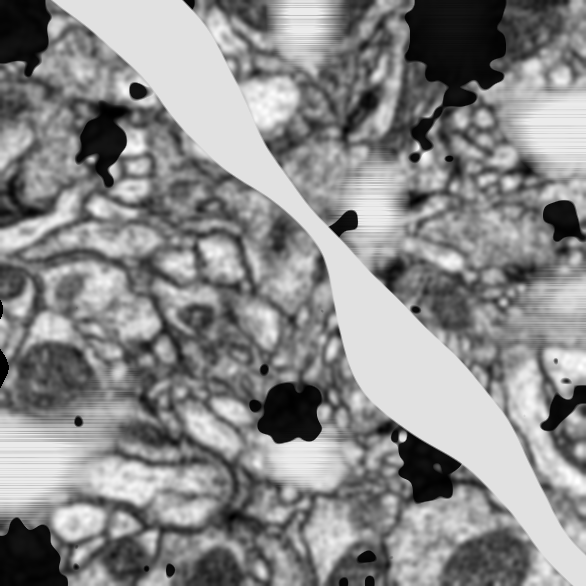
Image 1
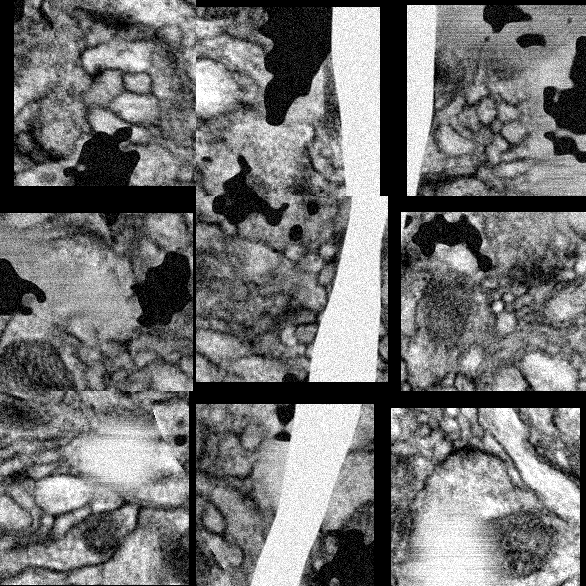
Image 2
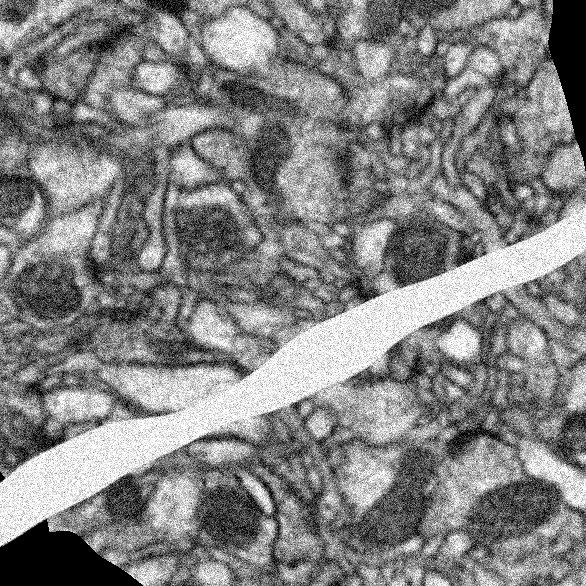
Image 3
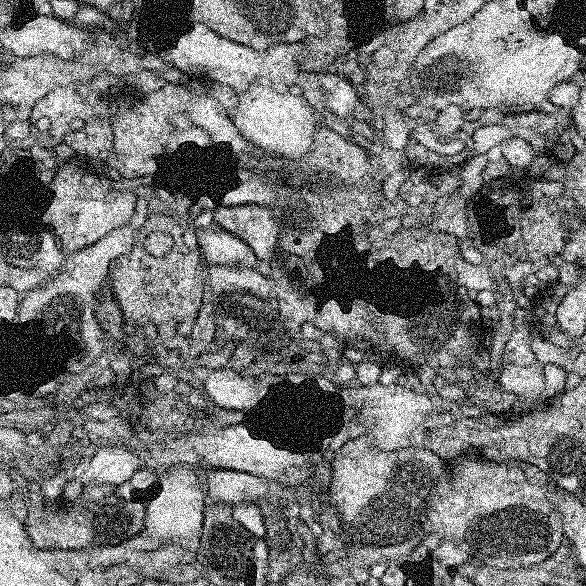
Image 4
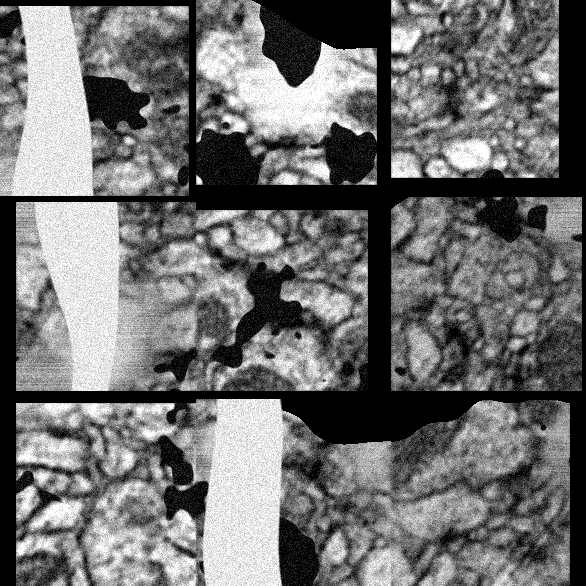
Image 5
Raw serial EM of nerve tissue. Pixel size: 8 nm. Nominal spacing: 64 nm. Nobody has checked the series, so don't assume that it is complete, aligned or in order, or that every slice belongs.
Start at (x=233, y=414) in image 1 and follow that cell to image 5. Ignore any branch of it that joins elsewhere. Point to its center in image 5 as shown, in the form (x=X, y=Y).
(x=178, y=257)

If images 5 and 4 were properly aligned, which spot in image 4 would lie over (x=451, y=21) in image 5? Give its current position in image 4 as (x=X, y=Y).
(x=147, y=333)

